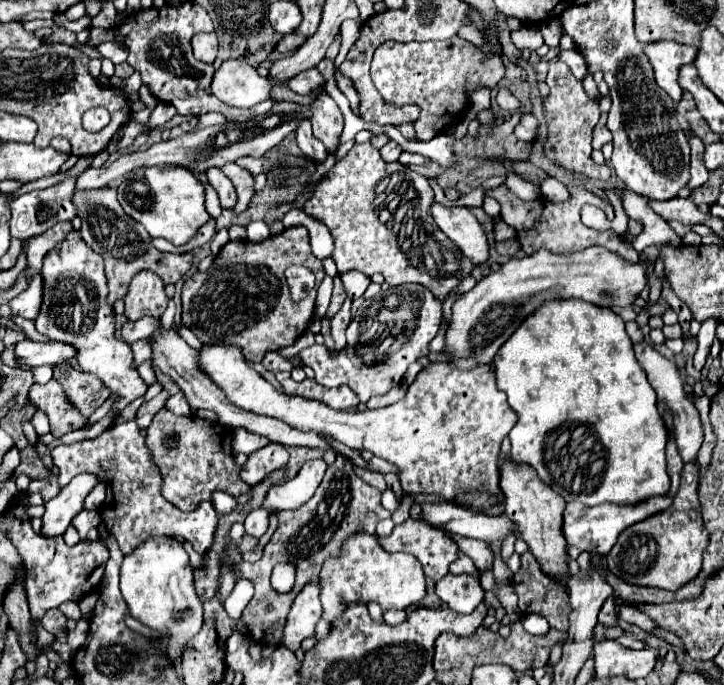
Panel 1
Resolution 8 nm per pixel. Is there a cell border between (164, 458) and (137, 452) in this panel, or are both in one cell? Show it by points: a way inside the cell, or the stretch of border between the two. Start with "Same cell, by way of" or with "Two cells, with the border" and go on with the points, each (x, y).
Two cells, with the border (145, 433), (146, 444), (151, 452), (154, 464), (159, 468), (160, 474), (163, 476), (163, 497), (184, 512), (195, 510), (200, 502), (211, 500)

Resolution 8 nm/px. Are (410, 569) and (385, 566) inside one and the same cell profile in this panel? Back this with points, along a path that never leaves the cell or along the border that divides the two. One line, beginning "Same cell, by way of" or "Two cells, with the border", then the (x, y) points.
Same cell, by way of (398, 570)

